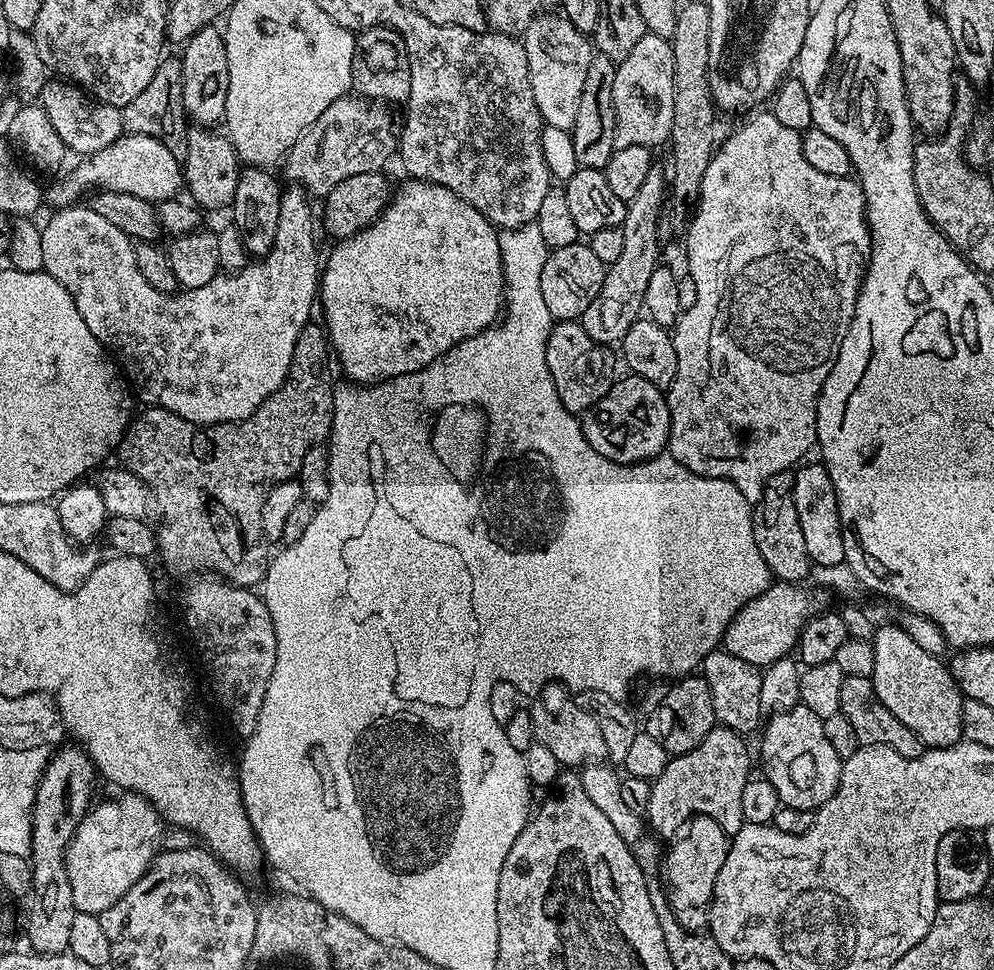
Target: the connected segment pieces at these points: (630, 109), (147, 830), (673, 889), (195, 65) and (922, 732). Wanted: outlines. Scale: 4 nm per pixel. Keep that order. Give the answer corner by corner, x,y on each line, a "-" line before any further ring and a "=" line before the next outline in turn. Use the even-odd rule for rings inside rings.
651,34
638,38
634,50
616,65
612,105
617,148
644,144
655,149
668,140
674,122
674,50
669,41
=
125,791
121,796
124,797
117,804
89,807
64,856
77,912
99,916
114,906
146,874
161,847
160,835
166,824
160,811
137,792
=
693,816
663,853
662,876
666,881
668,906
683,928
696,930
705,923
706,909
712,903
714,882
718,878
718,870
722,870
722,862
726,862
729,843
729,833
724,832
714,818
=
209,26
198,30
183,45
184,56
179,57
182,66
182,98
187,119
196,126
216,126
224,119
226,94
230,86
230,70
226,62
224,34
219,27
=
881,623
876,629
876,637
872,639
872,649
874,650
874,674
871,676
872,685
876,691
876,697
902,722
902,726
910,726
910,730
929,749
949,748
964,740
962,730
962,706
965,697
962,695
956,680
952,677
951,667
947,663
943,664
943,659
934,654
926,654
922,646
914,643
914,638
906,634
906,630
900,628
899,623

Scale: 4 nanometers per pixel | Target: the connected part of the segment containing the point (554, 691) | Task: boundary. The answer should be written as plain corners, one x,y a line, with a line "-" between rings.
561,683
545,685
531,702
535,743
546,745
561,766
583,766
589,762
603,761
607,757
606,742
602,742
602,730
598,730
598,722
594,722
586,710
576,705
573,693

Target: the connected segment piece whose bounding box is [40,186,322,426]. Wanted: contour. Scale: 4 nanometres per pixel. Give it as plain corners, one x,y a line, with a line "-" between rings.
285,187
280,194
278,231
272,249
239,272
219,274
198,289
175,294
154,290
138,271
132,237
118,230
114,222
106,222
102,214
94,214
90,206
61,208
43,222
43,271
66,286
78,314
82,314
82,322
90,326
90,334
110,353
141,405
165,408
201,426
245,420
282,386
294,358
298,334
302,334
302,326
310,323
308,315
318,304
322,252
320,256
316,249
318,220
312,217
308,200
309,193
303,188

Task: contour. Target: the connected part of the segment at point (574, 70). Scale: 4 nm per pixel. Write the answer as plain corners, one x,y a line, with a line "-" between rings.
541,14
530,22
522,34
526,50
526,62
530,70
530,86
534,90
534,102
545,125
571,132
578,118
580,99
586,86
586,70
594,55
594,44
568,20
559,15

